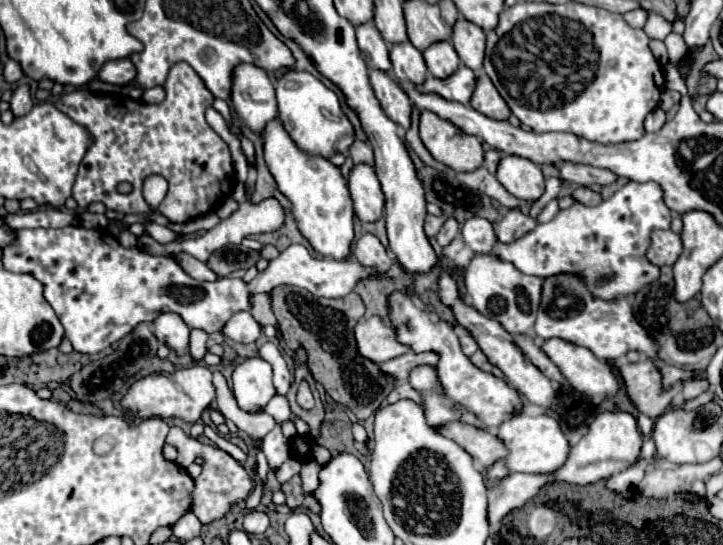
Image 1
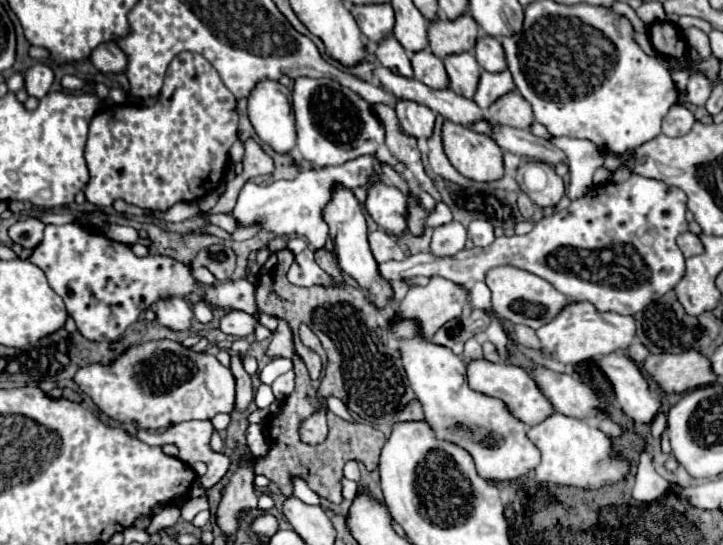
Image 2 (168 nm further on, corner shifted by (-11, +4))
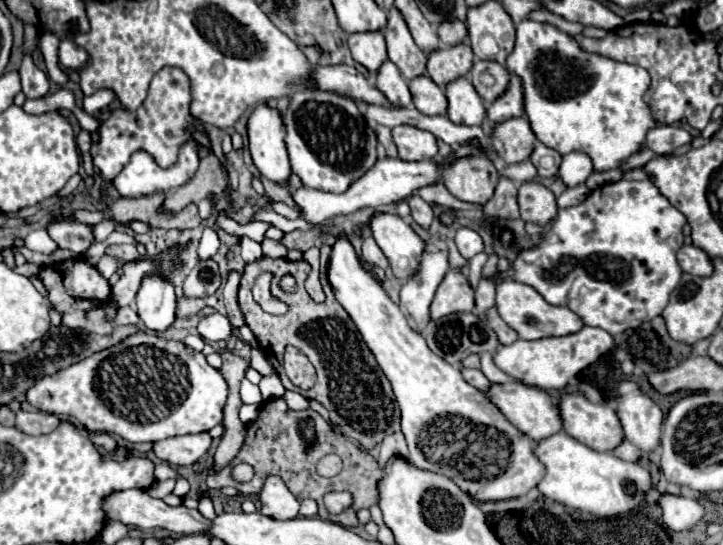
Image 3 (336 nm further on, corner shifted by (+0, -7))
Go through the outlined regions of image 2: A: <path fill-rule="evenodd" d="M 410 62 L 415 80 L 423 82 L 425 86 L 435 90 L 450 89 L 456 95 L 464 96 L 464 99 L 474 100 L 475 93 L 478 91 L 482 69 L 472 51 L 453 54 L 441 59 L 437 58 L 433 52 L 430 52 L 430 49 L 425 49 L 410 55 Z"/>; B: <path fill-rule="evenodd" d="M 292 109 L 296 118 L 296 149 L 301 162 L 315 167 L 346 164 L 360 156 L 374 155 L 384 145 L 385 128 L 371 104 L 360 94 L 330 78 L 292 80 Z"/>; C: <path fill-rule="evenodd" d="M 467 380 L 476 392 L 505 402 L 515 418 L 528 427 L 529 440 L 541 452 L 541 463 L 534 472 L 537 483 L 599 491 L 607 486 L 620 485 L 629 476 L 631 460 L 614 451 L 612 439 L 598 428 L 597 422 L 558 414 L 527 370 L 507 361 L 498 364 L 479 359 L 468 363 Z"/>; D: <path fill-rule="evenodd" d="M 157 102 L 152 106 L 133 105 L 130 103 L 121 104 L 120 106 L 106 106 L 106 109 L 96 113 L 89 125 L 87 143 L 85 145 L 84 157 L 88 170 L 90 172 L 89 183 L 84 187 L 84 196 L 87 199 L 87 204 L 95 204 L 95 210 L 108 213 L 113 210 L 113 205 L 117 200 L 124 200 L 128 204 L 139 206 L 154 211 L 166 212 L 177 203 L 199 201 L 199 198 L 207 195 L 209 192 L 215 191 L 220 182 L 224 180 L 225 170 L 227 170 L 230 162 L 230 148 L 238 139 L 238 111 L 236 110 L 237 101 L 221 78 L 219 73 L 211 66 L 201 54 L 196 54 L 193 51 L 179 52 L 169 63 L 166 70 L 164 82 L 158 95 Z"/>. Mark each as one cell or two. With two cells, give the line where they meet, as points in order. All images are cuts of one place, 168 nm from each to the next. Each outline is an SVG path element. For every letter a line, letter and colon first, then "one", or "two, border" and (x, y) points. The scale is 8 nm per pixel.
A: two, border (444, 59), (443, 65), (450, 88)
B: one
C: two, border (555, 411), (543, 421), (528, 428)
D: one

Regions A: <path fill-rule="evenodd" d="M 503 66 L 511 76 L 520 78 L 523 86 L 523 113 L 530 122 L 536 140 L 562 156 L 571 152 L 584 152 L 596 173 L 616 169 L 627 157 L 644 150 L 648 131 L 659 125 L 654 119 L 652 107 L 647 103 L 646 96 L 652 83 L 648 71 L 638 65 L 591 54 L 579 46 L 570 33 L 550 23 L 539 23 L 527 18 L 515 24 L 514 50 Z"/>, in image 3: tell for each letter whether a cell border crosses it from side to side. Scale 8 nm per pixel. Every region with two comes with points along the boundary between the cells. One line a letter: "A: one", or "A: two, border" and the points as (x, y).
A: one

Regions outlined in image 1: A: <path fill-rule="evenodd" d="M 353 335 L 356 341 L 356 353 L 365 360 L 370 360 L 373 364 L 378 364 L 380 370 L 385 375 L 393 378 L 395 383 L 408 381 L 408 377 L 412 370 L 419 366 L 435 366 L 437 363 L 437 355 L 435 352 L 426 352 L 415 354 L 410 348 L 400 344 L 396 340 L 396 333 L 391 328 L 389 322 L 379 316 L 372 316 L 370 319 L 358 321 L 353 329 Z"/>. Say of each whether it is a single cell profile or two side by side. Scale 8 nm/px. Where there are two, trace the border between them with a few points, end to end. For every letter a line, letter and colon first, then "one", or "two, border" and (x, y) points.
A: two, border (409, 351), (392, 357), (379, 365)

